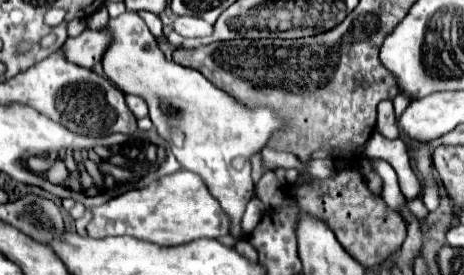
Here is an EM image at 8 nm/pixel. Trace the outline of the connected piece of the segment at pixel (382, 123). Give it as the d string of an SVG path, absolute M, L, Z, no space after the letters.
M383 100L377 108L377 130L389 138L395 140L399 136L399 128L395 124L395 112L393 112L393 102L391 100Z

